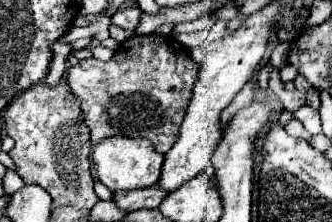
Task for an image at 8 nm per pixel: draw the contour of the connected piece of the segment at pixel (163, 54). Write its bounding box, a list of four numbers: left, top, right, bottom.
[67,33,199,153]

